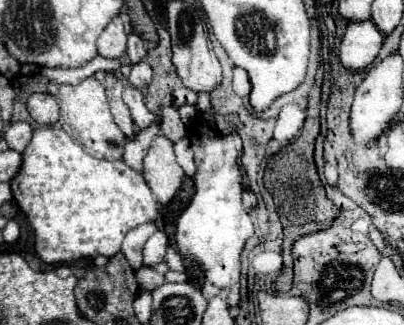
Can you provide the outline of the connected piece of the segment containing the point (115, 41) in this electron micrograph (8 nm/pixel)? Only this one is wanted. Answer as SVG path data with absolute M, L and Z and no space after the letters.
M115 16L101 32L97 40L97 50L105 58L119 58L125 52L125 46L127 46L127 34L123 32L123 22L119 16Z

